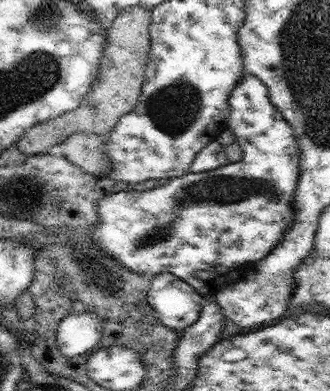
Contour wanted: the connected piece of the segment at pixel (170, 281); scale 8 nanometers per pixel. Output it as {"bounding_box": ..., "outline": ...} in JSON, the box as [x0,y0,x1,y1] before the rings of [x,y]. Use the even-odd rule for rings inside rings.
{"bounding_box":[147,273,205,334],"outline":[[[172,273],[153,275],[150,281],[147,301],[164,326],[180,334],[198,320],[205,298],[190,284]]]}

